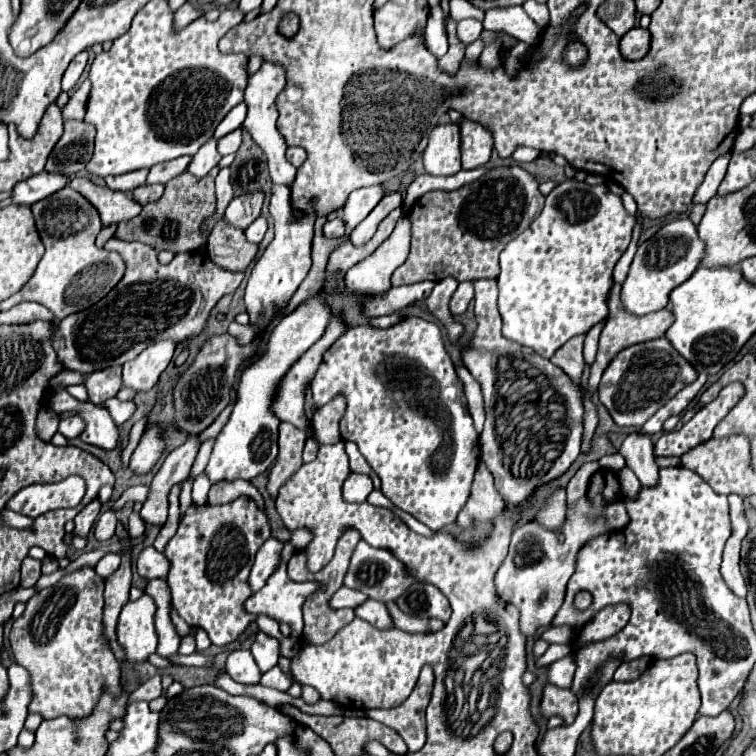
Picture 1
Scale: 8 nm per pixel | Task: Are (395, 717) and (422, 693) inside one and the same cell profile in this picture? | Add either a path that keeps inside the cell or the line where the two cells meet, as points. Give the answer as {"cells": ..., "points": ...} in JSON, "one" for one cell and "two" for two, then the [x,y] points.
{"cells":"one","points":[[419,702]]}

